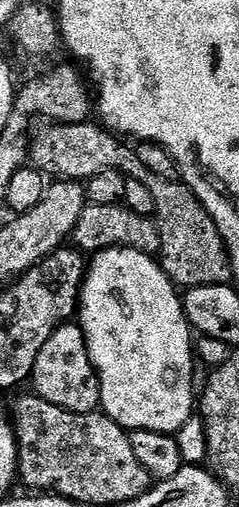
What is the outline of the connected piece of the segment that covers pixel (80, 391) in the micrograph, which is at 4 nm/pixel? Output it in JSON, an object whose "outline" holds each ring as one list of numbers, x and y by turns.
{"outline":[[70,322,53,332,51,338,43,346,36,358,31,384,34,384,36,395,44,398,63,409,69,409,73,413,89,413,96,411,101,403,101,387,99,386,97,372,93,368,90,354,86,346,86,338,82,334,80,327]]}

